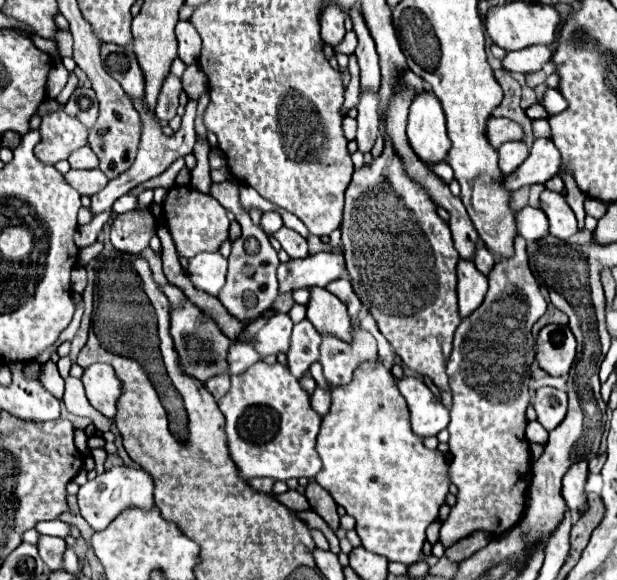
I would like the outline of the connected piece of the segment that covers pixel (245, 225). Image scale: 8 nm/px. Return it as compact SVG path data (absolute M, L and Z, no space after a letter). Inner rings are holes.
M220 182L220 184L212 184L210 194L228 210L234 212L236 220L242 226L242 236L238 240L234 240L232 244L232 254L228 256L228 276L226 276L226 284L220 290L220 302L226 306L226 310L236 316L238 320L246 320L252 322L256 320L264 310L268 310L278 294L278 278L276 278L276 268L280 264L278 260L278 252L272 248L268 234L252 224L250 216L246 212L242 212L240 202L238 202L238 184L234 182Z

